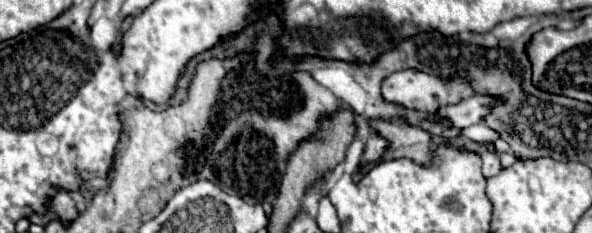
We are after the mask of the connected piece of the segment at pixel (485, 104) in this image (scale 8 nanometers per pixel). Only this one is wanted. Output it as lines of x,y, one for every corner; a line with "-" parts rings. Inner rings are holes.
474,95
474,97
468,97
468,99
460,101
458,105
450,105
450,107
440,109
440,113
436,113
436,117
428,117
428,119
440,121
440,117
448,117
448,121
452,121
452,125
456,129
466,129
470,125
484,123
484,119
498,105
504,105
504,99
502,97

